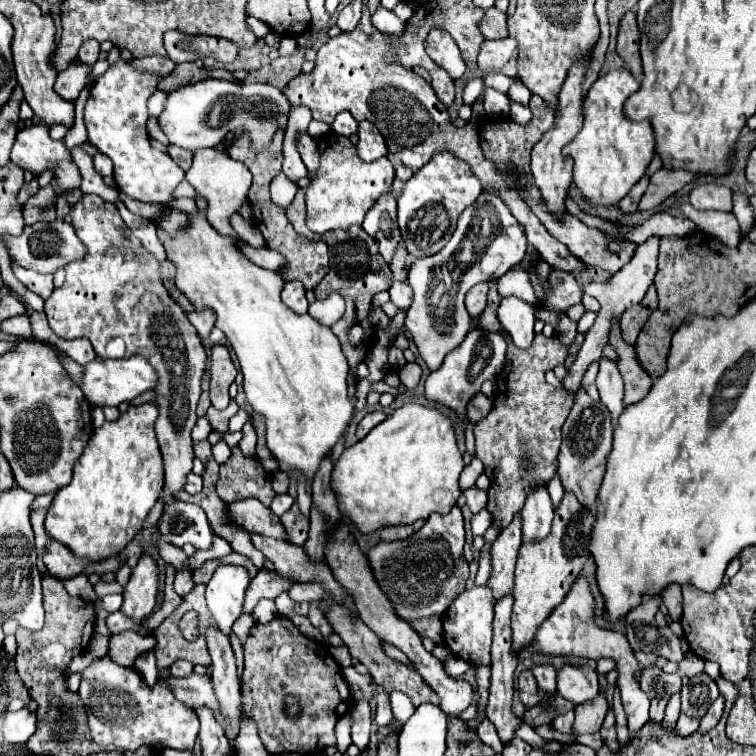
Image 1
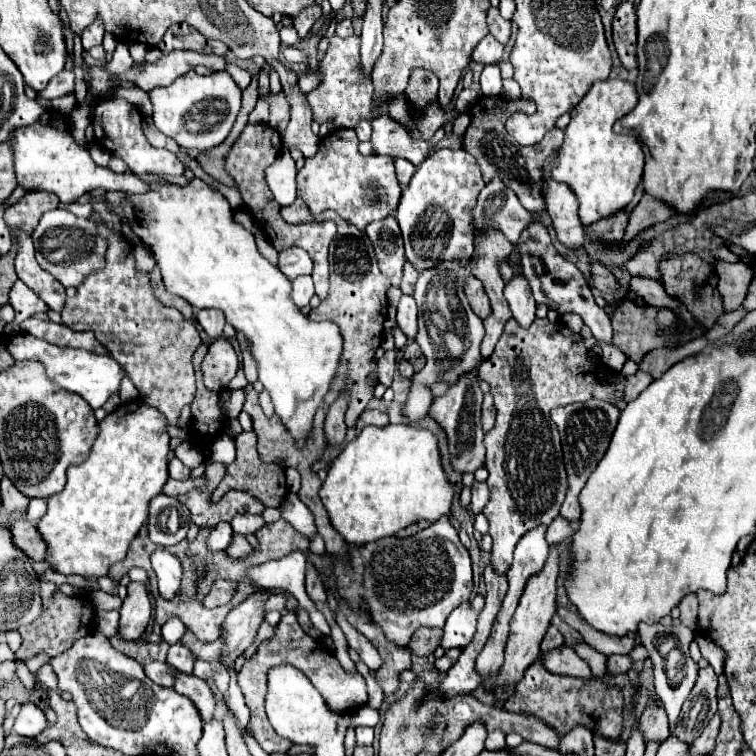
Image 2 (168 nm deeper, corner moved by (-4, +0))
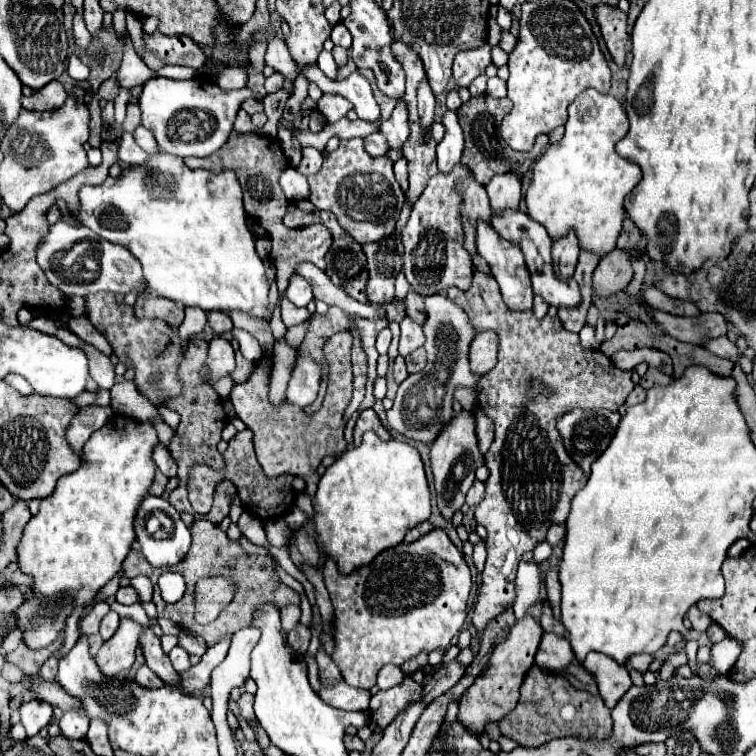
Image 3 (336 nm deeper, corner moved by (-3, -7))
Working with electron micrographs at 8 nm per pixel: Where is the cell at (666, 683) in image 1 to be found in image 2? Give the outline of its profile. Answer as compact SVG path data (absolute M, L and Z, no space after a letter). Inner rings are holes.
M654 696L648 700L648 704L646 704L644 712L642 712L640 730L642 730L644 742L658 742L658 744L662 744L670 736L666 710L662 706L656 706Z

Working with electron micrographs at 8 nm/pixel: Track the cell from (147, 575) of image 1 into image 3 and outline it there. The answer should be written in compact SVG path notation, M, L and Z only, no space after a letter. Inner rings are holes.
M123 617L115 635L103 643L97 653L97 663L107 677L117 677L131 669L135 661L135 649L139 647L139 637L143 635L143 625L131 617Z

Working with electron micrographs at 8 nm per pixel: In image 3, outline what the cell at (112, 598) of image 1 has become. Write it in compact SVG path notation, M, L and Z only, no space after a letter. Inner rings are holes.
M127 585L127 587L119 587L119 591L117 591L115 598L116 601L123 603L123 605L137 603L137 593L133 591L133 587L131 587L131 585Z

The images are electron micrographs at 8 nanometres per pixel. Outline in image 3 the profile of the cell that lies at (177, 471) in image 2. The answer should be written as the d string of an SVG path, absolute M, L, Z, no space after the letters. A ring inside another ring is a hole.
M159 443L157 449L153 451L153 461L155 461L157 469L159 469L163 475L167 475L167 477L177 477L177 463L173 461L171 453L169 453L161 443Z

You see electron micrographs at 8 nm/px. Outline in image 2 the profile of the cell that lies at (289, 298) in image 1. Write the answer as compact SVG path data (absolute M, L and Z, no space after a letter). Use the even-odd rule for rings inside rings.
M298 276L296 280L292 280L292 300L298 308L308 306L310 298L314 296L314 284L310 276Z

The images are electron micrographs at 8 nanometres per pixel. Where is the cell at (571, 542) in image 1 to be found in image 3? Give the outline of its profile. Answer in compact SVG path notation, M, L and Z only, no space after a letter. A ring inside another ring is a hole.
M525 615L515 621L515 625L507 633L507 637L499 645L495 645L489 665L485 665L483 673L463 693L463 697L459 701L459 715L457 715L459 723L463 723L469 731L477 733L477 729L485 729L487 723L499 721L509 711L515 709L515 705L519 701L519 687L525 679L525 673L535 663L535 653L539 649L541 635L543 635L543 629L541 629L539 621L533 619L531 615Z

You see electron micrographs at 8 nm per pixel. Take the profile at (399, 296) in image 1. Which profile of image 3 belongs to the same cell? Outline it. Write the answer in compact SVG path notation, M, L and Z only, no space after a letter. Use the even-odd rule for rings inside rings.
M405 317L401 321L401 339L399 339L399 353L405 357L411 351L415 351L417 347L421 347L425 343L425 335L421 325L417 325L411 317Z

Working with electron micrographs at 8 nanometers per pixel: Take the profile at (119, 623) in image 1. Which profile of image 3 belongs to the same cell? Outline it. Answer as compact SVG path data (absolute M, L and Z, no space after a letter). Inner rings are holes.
M109 611L103 621L101 621L101 637L107 641L113 637L113 633L117 631L117 625L119 625L119 615L115 611Z

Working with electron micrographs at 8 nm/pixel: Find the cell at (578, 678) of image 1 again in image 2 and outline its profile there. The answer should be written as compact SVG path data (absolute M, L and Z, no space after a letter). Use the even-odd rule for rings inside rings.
M566 644L560 646L558 650L550 650L550 652L542 654L540 662L552 674L566 674L566 676L576 676L576 678L592 678L590 666Z

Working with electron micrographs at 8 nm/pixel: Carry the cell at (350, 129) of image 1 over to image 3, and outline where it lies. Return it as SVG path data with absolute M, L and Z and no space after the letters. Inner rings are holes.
M371 133L365 137L365 151L371 157L379 157L389 151L389 145L385 145L385 137L381 137L381 133Z

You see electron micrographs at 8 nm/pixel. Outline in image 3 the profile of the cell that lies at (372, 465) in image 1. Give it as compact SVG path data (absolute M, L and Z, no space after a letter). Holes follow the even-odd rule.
M373 431L363 435L363 443L351 451L341 453L325 475L319 479L315 495L315 539L321 543L331 559L337 561L341 573L351 573L353 569L373 561L383 549L395 547L403 541L405 533L417 523L431 517L431 491L425 477L425 467L421 455L415 447L403 441L383 441Z

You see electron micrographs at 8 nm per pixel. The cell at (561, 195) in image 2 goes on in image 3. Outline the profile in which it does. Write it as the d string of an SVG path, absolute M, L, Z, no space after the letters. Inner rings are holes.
M573 229L565 237L559 237L557 241L553 241L553 265L561 279L569 279L573 275L579 253L581 253L581 247Z

